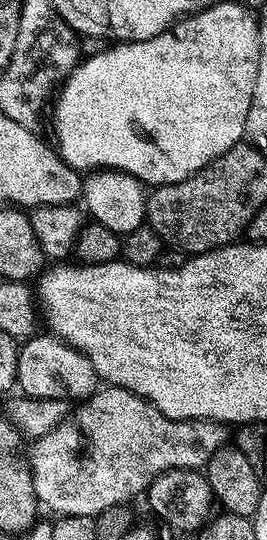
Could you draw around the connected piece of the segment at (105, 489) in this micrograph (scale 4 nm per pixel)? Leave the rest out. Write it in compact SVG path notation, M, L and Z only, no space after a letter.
M105 385L103 388L97 389L95 394L91 394L90 397L79 403L77 410L80 410L77 414L75 412L69 413L55 428L46 432L41 438L35 439L31 443L32 451L28 454L28 460L26 458L26 466L32 473L32 483L34 484L36 499L39 500L41 507L45 511L53 510L53 515L56 516L86 516L87 518L95 518L96 515L106 512L106 508L114 508L115 506L131 503L131 498L136 498L139 494L141 497L151 483L162 473L170 472L172 469L200 470L207 467L210 456L214 456L214 452L221 450L230 438L229 427L223 422L211 422L205 418L174 420L170 416L158 412L158 408L154 408L152 403L147 402L144 398L139 398L136 394L131 394L130 391L123 390L117 386Z

